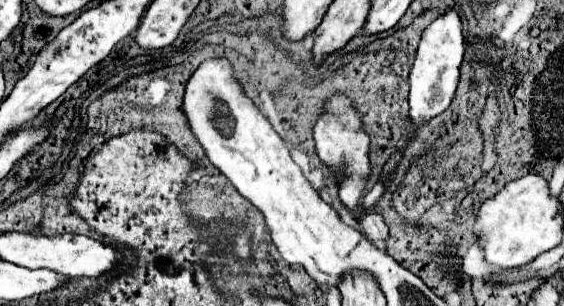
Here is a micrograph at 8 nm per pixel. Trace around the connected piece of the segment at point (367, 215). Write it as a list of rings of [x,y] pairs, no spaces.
[[[362,211],[362,217],[358,221],[360,221],[360,225],[362,225],[368,239],[376,241],[378,245],[382,245],[382,241],[388,239],[388,227],[386,227],[384,219],[378,213]]]

